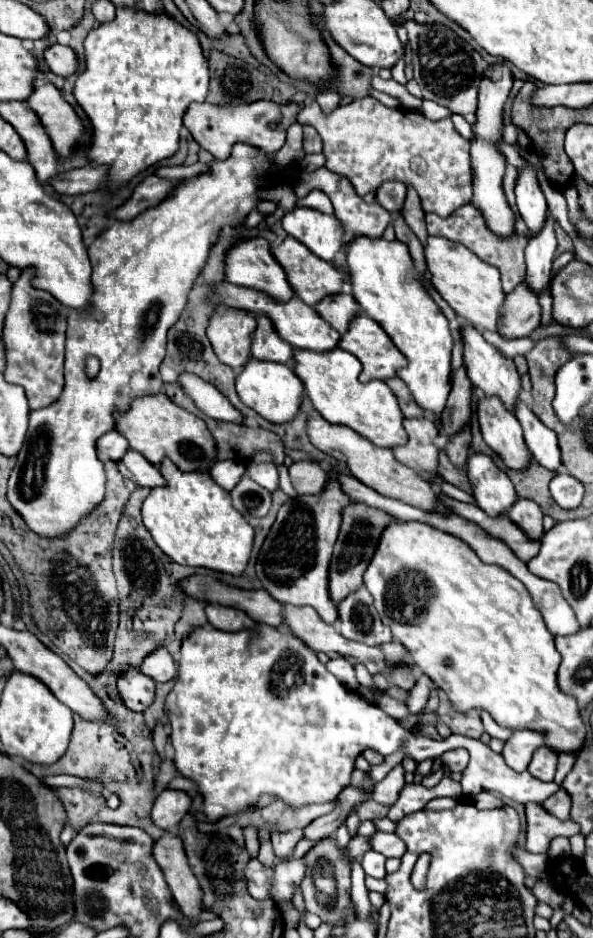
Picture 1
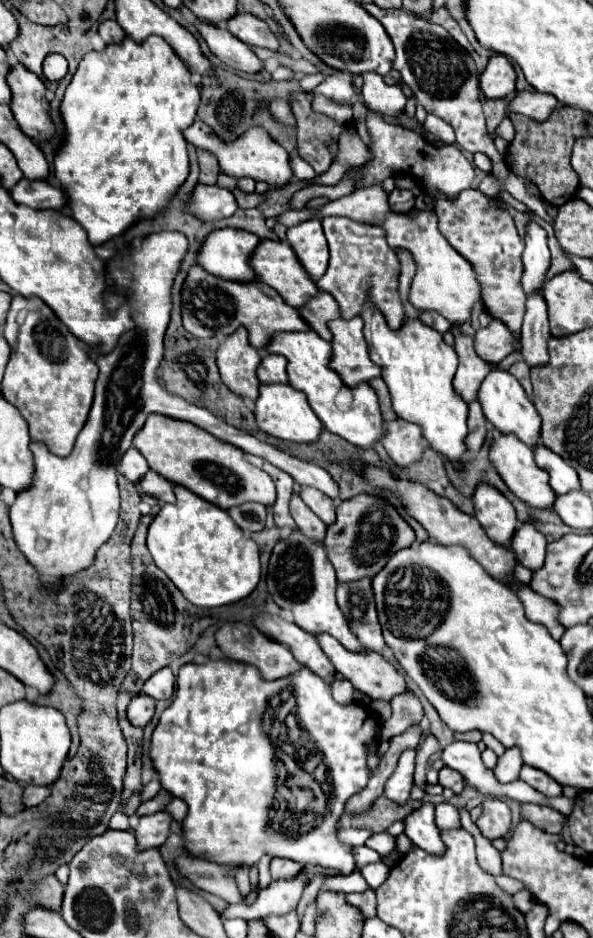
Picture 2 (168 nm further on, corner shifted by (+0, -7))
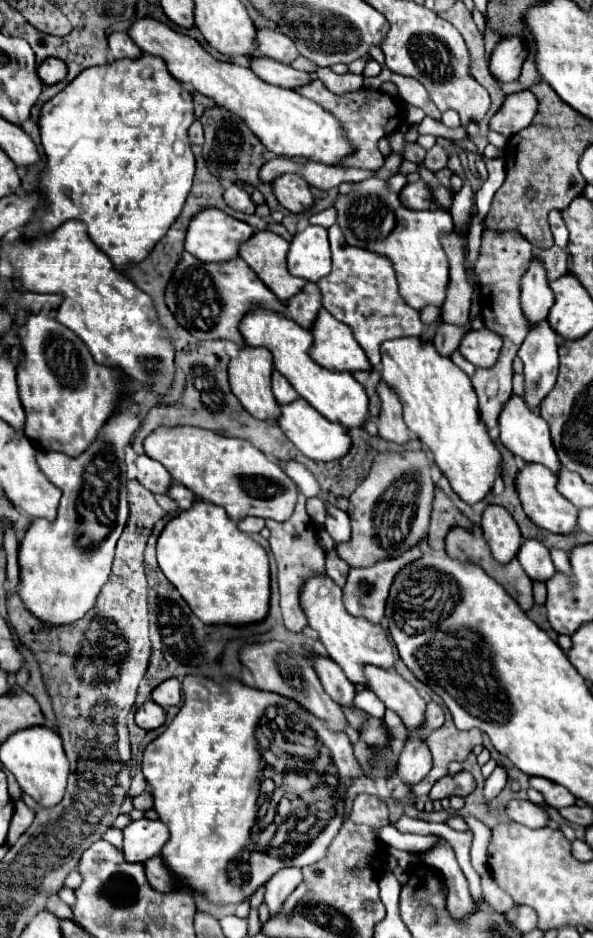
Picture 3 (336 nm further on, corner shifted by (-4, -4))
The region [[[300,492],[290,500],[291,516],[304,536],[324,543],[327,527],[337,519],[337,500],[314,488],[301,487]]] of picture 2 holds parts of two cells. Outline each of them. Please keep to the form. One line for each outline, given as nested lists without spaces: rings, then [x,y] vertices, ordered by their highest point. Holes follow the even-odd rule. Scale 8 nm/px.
[[[301,487],[300,498],[326,526],[331,526],[337,519],[337,500],[329,498],[314,488]]]
[[[295,493],[290,500],[290,513],[298,529],[303,531],[304,536],[314,542],[324,543],[328,526]]]

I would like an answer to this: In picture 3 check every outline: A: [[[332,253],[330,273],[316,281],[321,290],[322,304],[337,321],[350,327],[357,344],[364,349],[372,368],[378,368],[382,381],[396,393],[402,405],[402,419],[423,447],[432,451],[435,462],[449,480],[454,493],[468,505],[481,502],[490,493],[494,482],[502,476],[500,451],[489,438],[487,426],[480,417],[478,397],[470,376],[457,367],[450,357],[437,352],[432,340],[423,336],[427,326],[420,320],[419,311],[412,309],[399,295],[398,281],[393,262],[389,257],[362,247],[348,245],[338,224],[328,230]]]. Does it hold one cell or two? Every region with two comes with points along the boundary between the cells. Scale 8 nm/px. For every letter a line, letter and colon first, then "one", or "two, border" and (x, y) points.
A: two, border (421, 336), (411, 335), (385, 340), (379, 347), (379, 368)

